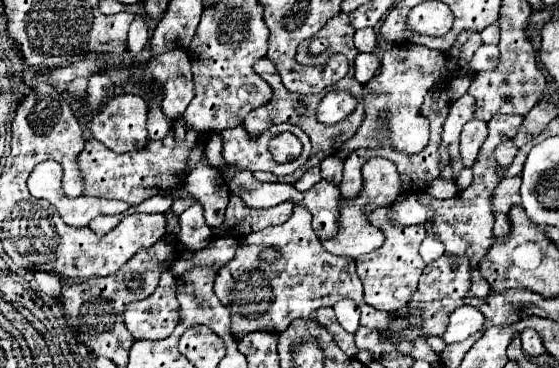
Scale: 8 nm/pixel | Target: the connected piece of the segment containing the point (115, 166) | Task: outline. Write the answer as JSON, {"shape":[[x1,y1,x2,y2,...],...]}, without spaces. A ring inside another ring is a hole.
{"shape":[[183,119,173,121,171,131,167,131,167,139,159,139,159,143,149,141,147,147,139,151,113,153,99,141,89,139,85,143,83,153,79,155,79,167,85,179,85,195,121,199,131,207,135,207,159,193,181,188,191,169,195,169,199,163,205,161,203,143,207,143,207,135,195,131]]}

